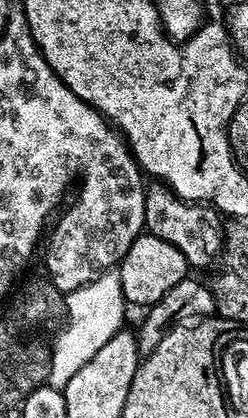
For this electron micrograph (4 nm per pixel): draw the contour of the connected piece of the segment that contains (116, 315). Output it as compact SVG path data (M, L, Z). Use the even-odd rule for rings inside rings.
M119 272L103 273L98 275L98 279L70 291L64 299L64 322L59 326L60 334L50 341L50 371L47 384L63 391L70 379L74 379L74 375L78 375L78 371L82 371L82 367L86 367L86 363L90 363L90 359L94 359L94 355L102 351L102 346L110 343L110 339L125 328L124 309L126 310L126 302Z

